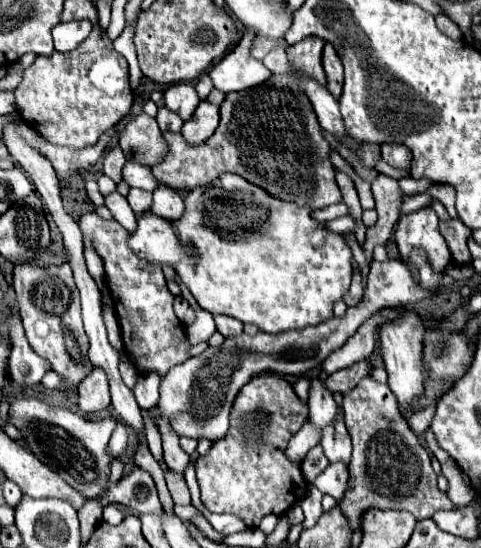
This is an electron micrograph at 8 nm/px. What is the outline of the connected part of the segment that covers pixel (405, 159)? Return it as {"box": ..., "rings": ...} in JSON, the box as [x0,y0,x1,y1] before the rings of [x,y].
{"box":[381,144,411,170],"rings":[[[381,144],[381,154],[383,154],[383,160],[393,166],[393,168],[399,168],[399,170],[409,170],[411,166],[411,150],[407,150],[407,146],[403,144]]]}

